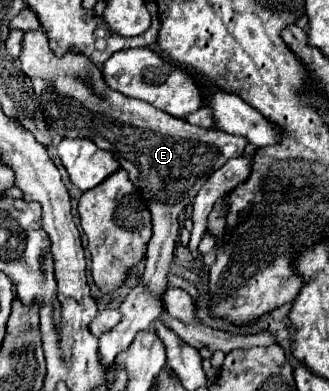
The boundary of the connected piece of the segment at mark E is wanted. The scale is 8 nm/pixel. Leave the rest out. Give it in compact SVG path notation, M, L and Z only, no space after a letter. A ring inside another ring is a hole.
M30 30L24 34L22 38L22 54L20 54L20 62L22 62L22 70L30 76L32 86L36 96L42 100L42 104L46 104L46 122L54 134L56 140L60 138L88 138L94 140L98 148L108 148L110 152L114 152L116 160L120 160L120 166L126 168L132 184L140 190L142 198L146 200L150 212L152 212L152 222L154 222L154 234L152 240L148 244L148 252L146 252L146 270L142 276L142 284L138 284L134 290L130 290L130 294L126 296L126 300L120 306L122 312L122 320L116 324L116 328L112 328L110 332L106 332L104 336L100 336L100 356L104 364L112 364L116 354L126 350L128 344L132 344L134 336L142 330L152 328L156 314L160 316L160 312L164 310L164 302L162 302L162 294L164 288L168 288L168 274L170 274L170 266L172 266L172 252L174 252L174 244L178 238L178 216L182 214L182 210L192 204L192 200L196 198L196 194L200 192L200 188L204 186L204 182L218 170L224 166L224 162L228 160L224 156L224 146L234 146L230 158L242 156L248 138L244 136L232 136L224 130L218 128L200 128L200 126L192 126L182 118L174 118L158 108L154 108L148 102L136 100L136 98L128 98L112 88L106 86L102 72L92 66L88 62L88 58L80 56L80 54L66 54L64 58L58 58L54 52L50 52L48 40L44 36L42 30ZM86 78L90 78L92 88L88 88L84 82Z

